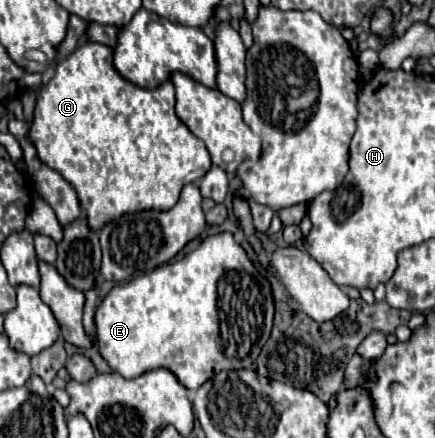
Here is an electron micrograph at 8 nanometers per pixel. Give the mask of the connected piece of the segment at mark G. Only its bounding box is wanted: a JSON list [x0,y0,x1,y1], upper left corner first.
[29,42,211,232]

